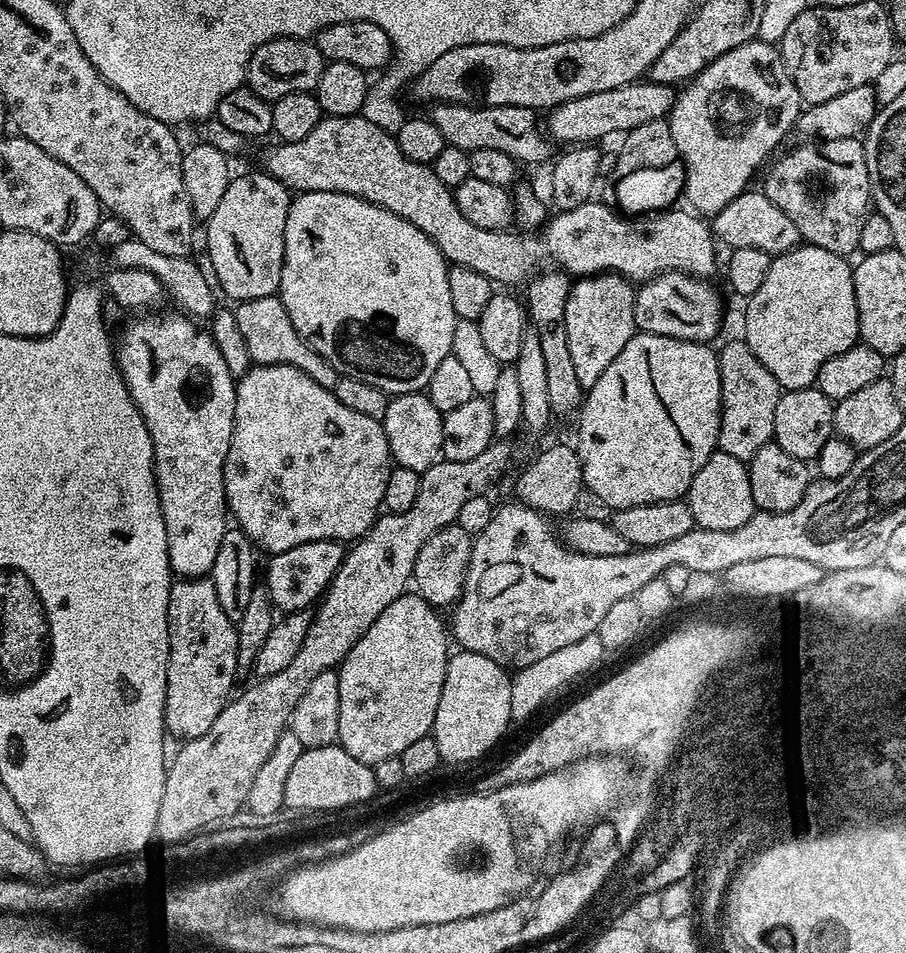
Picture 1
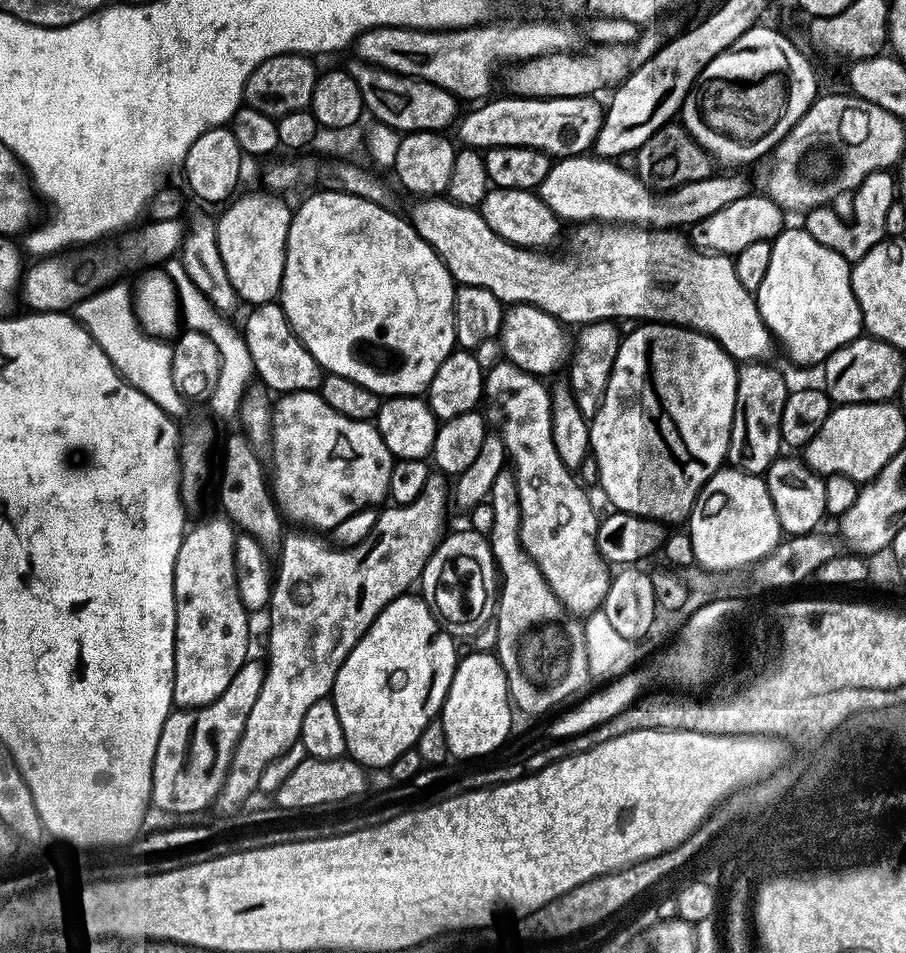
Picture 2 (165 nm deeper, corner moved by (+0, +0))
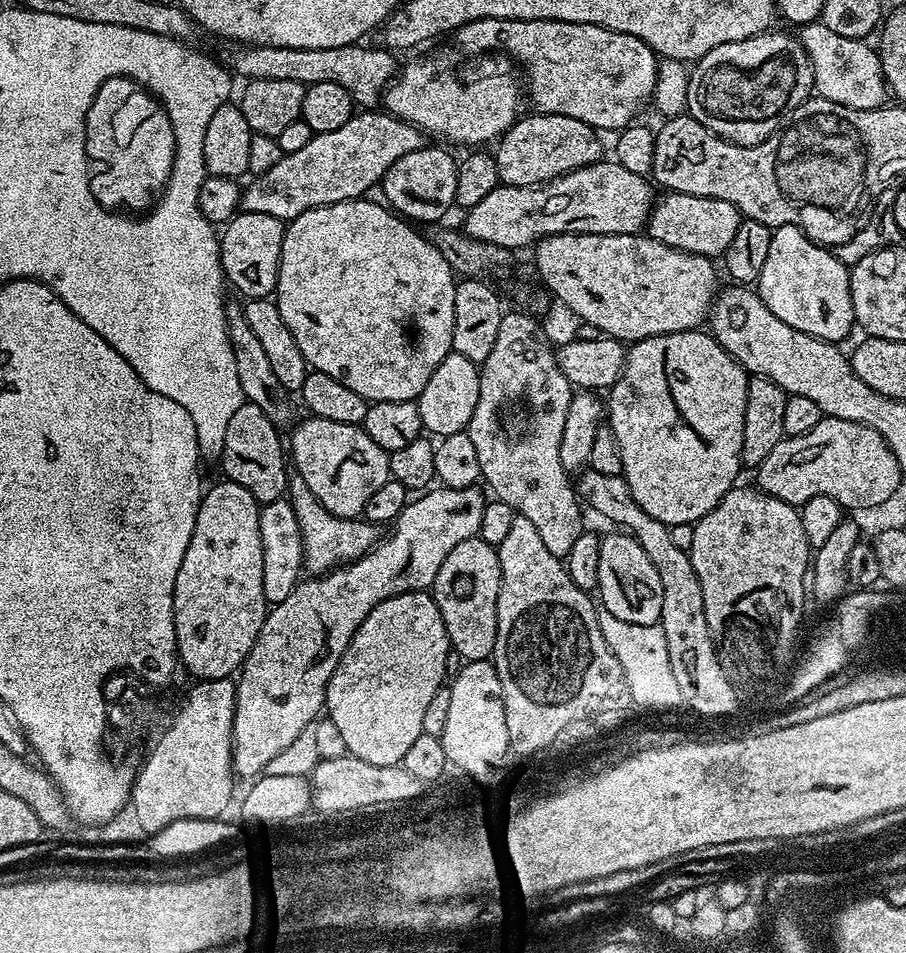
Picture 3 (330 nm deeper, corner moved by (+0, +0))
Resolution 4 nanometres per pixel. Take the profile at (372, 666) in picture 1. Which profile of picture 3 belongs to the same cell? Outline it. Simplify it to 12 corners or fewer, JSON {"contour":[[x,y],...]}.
{"contour":[[427,591],[374,606],[324,695],[348,755],[399,765],[445,683]]}

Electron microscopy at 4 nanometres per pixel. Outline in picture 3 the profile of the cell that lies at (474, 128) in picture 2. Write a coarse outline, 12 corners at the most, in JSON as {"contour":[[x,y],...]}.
{"contour":[[387,110],[317,132],[241,191],[285,222],[361,199],[426,136]]}

